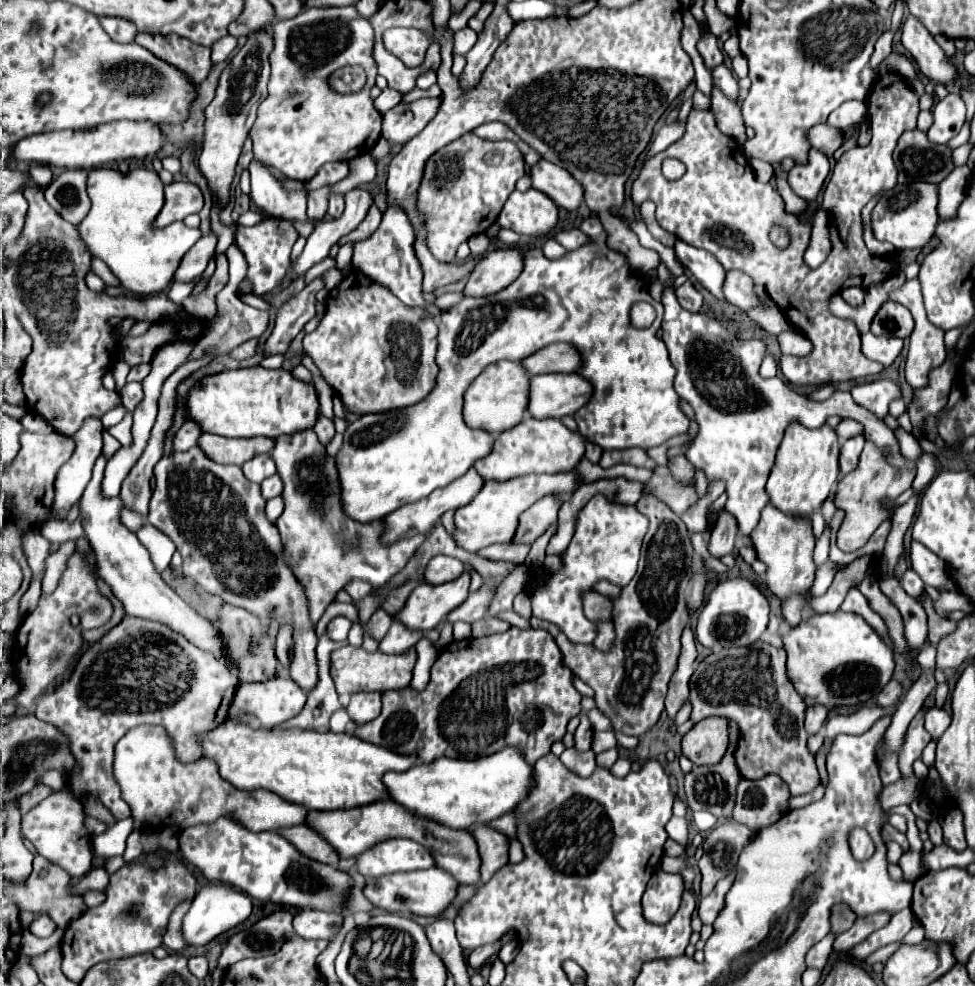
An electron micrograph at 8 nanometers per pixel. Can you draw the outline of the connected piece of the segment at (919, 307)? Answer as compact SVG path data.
M896 298L902 302L916 320L916 328L910 336L910 350L906 358L906 382L914 388L926 386L928 372L940 366L946 358L944 330L932 326L926 318L926 310L920 298Z

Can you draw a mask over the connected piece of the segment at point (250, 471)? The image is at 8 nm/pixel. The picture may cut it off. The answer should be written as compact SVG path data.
M260 454L256 458L252 458L250 462L246 462L242 466L242 472L246 474L246 478L254 484L260 484L264 478L272 476L276 472L276 464L272 460L270 454Z

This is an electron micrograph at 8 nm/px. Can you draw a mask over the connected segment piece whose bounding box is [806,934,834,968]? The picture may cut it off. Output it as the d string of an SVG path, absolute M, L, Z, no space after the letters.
M828 934L824 940L820 940L808 954L806 954L806 964L810 968L822 968L828 960L828 954L832 950L832 942L834 942L834 936Z

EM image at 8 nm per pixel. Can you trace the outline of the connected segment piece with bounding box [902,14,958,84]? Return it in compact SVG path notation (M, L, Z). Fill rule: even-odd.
M908 14L902 22L902 46L910 52L918 70L934 82L948 84L958 78L956 68L950 58L942 52L942 48L934 42L934 36L926 30L920 18Z

